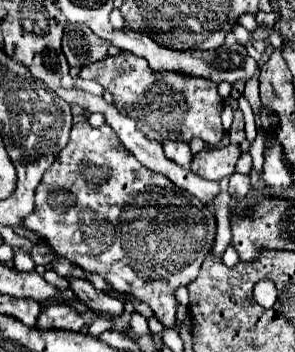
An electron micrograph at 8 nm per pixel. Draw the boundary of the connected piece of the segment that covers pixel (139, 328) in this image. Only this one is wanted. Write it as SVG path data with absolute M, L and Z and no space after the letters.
M132 313L132 317L130 317L130 331L134 333L134 335L146 335L146 333L150 333L150 329L148 329L148 321L140 315L140 313Z

